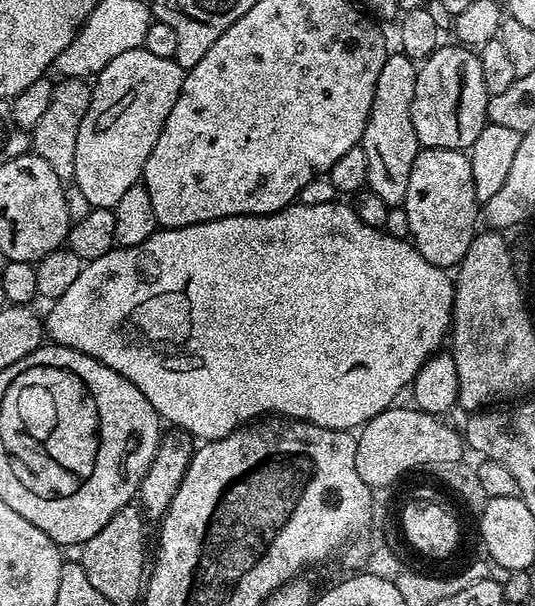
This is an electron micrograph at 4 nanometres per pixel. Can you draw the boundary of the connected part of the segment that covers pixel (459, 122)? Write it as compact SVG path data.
M458 43L442 44L426 61L420 62L415 79L415 95L411 99L411 123L415 123L418 146L427 149L460 149L467 151L479 139L479 131L487 123L490 94L483 83L481 58L472 48Z

